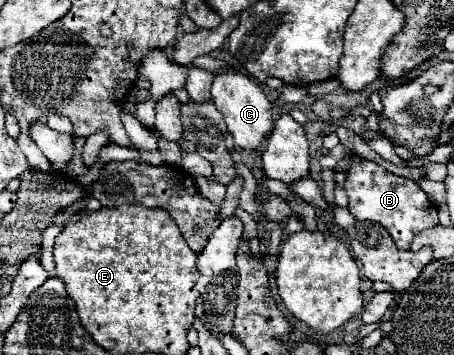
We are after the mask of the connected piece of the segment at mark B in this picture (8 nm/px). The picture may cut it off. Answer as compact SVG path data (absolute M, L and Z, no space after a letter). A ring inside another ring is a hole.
M362 159L362 163L352 163L344 189L350 201L348 211L354 215L354 219L380 223L390 233L400 251L410 249L414 235L438 225L438 209L416 181L396 177L372 161Z

